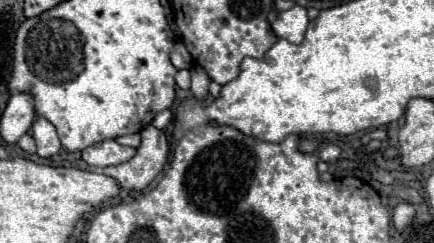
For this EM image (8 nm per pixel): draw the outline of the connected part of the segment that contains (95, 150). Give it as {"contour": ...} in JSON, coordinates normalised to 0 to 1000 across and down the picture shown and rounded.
{"contour":[[[247,572],[247,580],[233,580],[233,588],[219,588],[200,613],[187,621],[187,654],[210,679],[210,687],[251,687],[251,679],[274,679],[274,671],[288,671],[297,663],[302,646],[311,638],[311,613],[306,605],[283,605],[274,597],[270,580],[260,572]]]}

